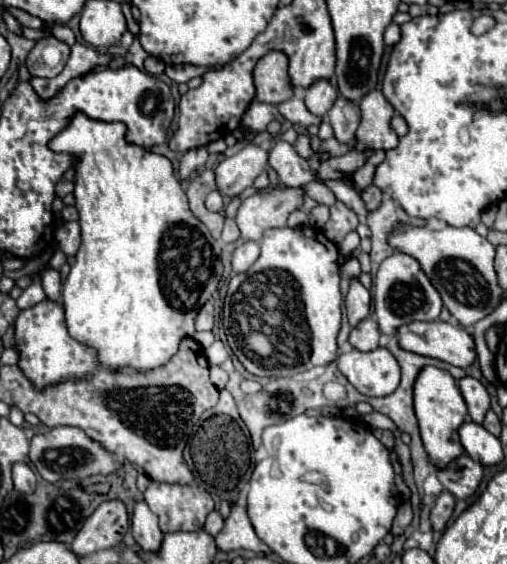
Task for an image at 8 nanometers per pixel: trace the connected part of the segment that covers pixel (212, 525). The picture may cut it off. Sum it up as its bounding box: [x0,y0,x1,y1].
[204,510,224,536]

